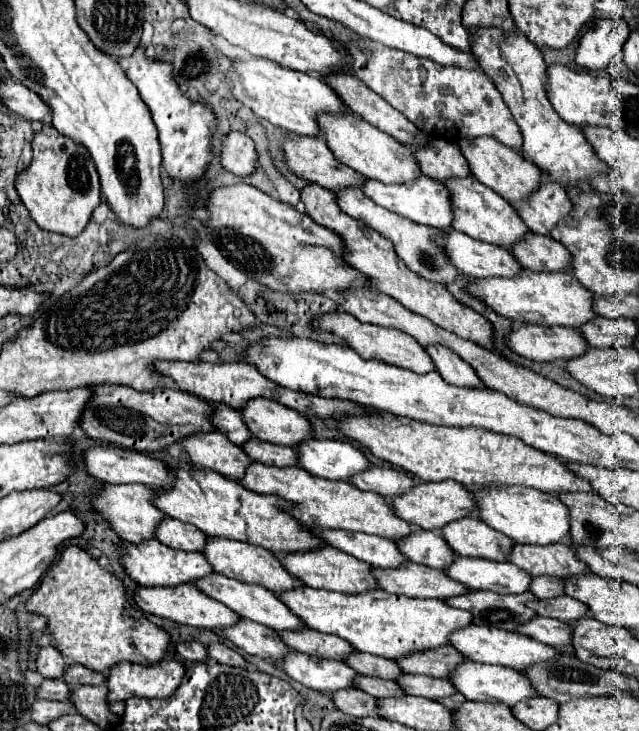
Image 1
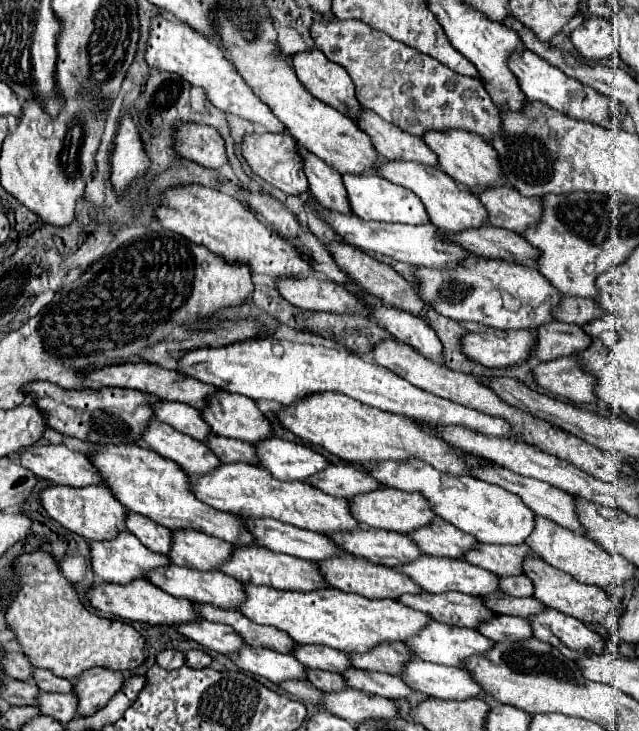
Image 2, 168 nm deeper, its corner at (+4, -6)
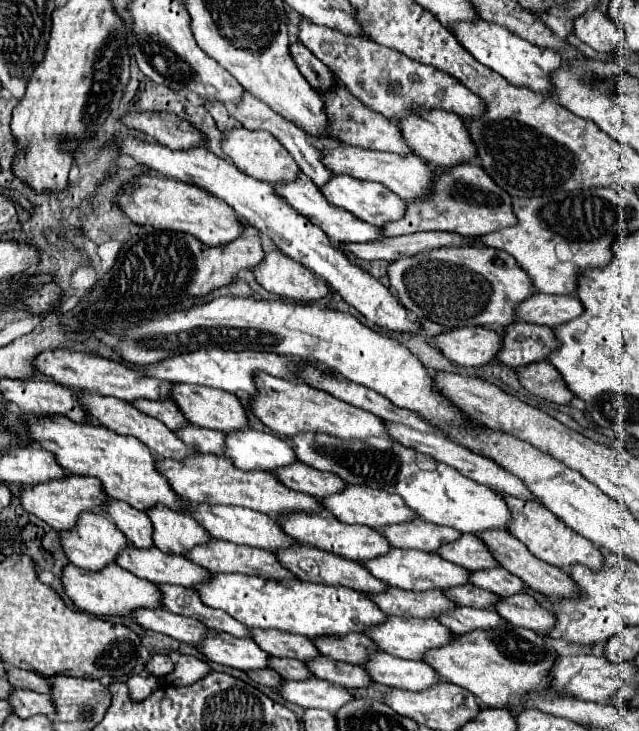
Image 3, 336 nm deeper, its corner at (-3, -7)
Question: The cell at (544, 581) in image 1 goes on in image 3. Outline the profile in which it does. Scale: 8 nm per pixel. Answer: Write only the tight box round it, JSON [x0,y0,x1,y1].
[471,567,527,597]

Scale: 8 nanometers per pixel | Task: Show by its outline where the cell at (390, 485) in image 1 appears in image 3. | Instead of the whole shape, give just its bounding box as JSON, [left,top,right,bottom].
[275,463,347,499]

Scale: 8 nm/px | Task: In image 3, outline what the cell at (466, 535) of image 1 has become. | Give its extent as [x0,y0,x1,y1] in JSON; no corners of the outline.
[379,517,461,551]

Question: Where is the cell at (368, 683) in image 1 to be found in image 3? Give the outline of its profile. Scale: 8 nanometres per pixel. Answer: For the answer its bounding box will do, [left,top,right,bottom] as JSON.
[271,657,315,681]

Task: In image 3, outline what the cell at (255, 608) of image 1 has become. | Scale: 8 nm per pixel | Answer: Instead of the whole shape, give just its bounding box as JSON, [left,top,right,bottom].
[117,547,211,589]

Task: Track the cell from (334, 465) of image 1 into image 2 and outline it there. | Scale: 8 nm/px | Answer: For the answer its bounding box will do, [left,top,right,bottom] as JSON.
[256,438,328,480]

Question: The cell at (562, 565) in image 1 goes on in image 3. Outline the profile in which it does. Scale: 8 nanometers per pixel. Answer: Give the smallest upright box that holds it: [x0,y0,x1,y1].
[437,535,499,571]

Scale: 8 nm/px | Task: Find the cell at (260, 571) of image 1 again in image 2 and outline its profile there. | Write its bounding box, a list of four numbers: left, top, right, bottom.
[168,530,232,570]

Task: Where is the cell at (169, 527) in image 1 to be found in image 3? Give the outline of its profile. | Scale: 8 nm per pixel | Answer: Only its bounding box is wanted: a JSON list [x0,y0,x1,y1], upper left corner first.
[105,501,155,549]

